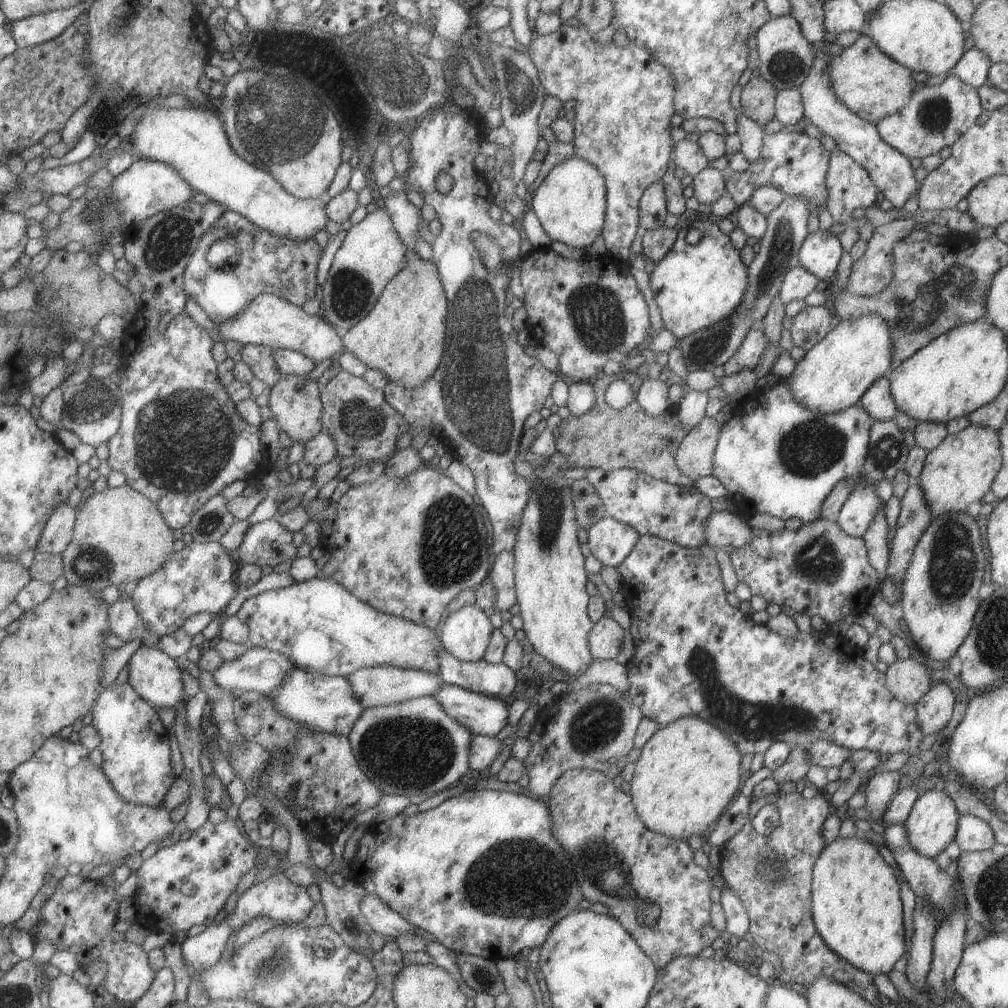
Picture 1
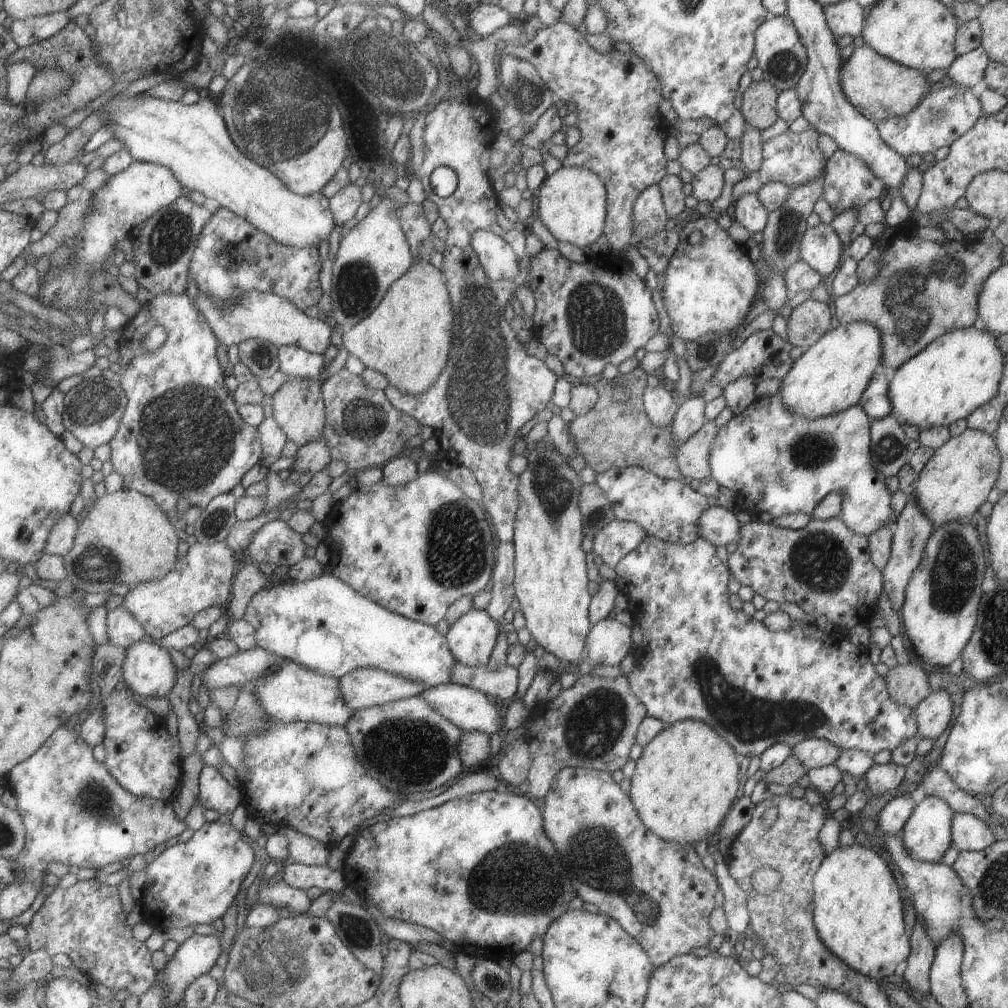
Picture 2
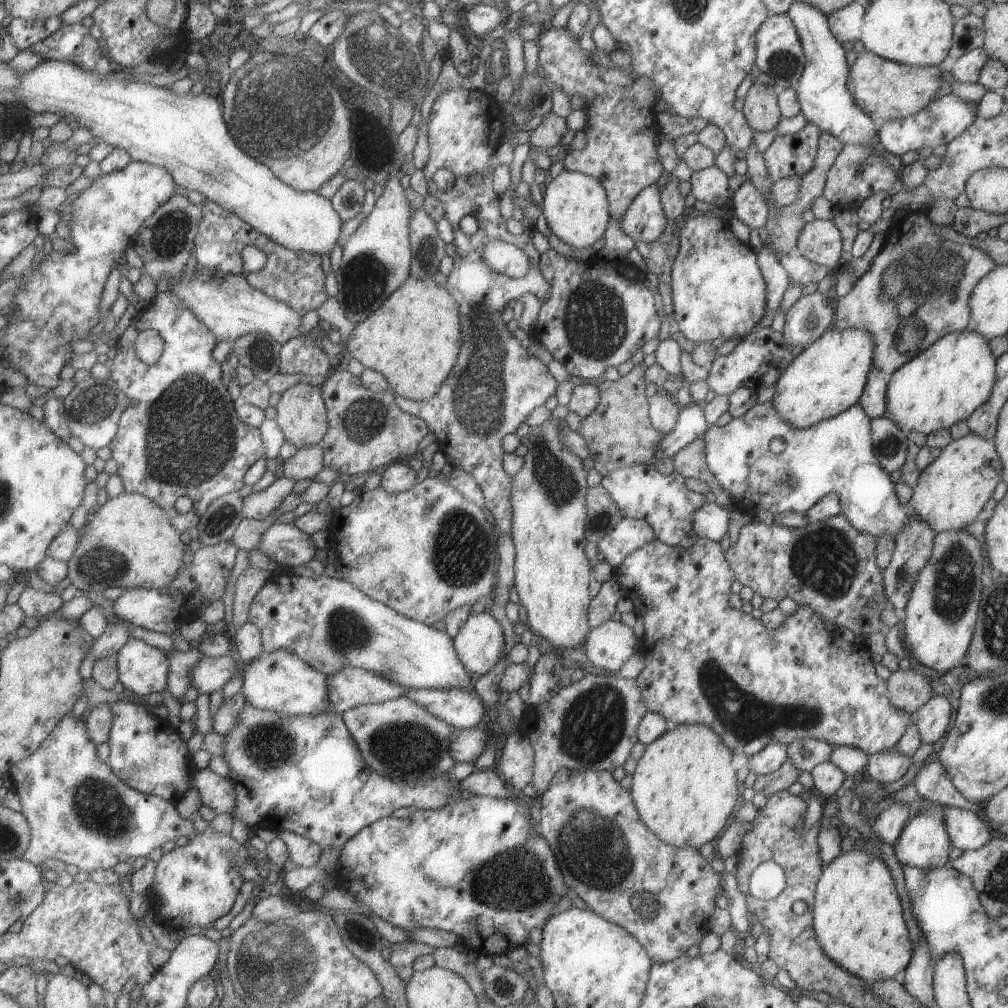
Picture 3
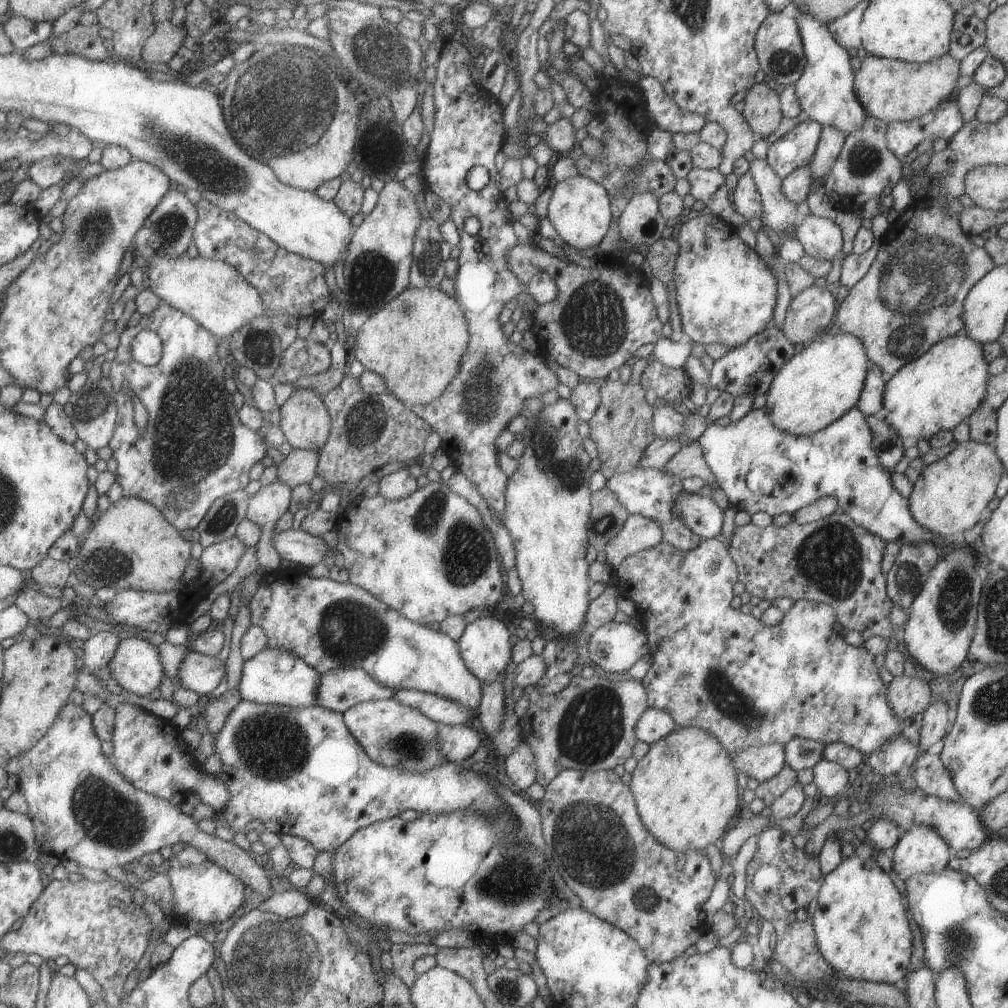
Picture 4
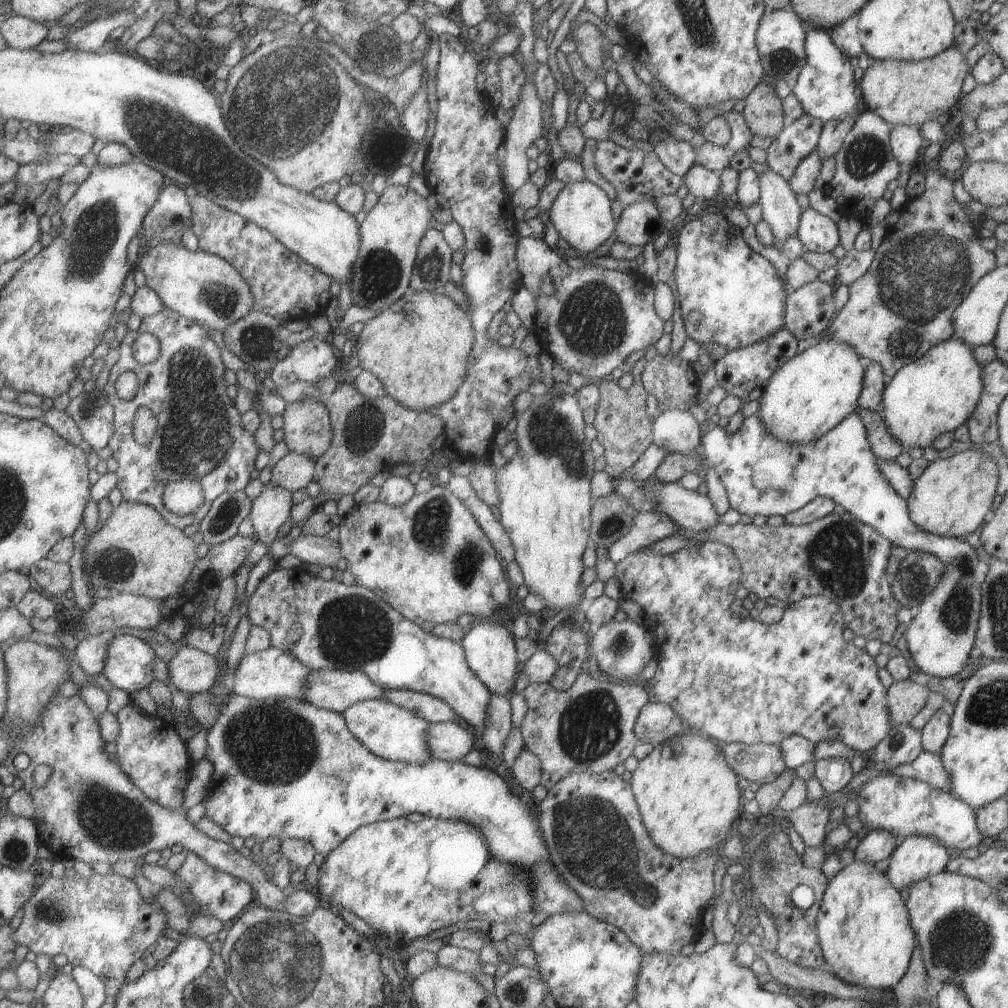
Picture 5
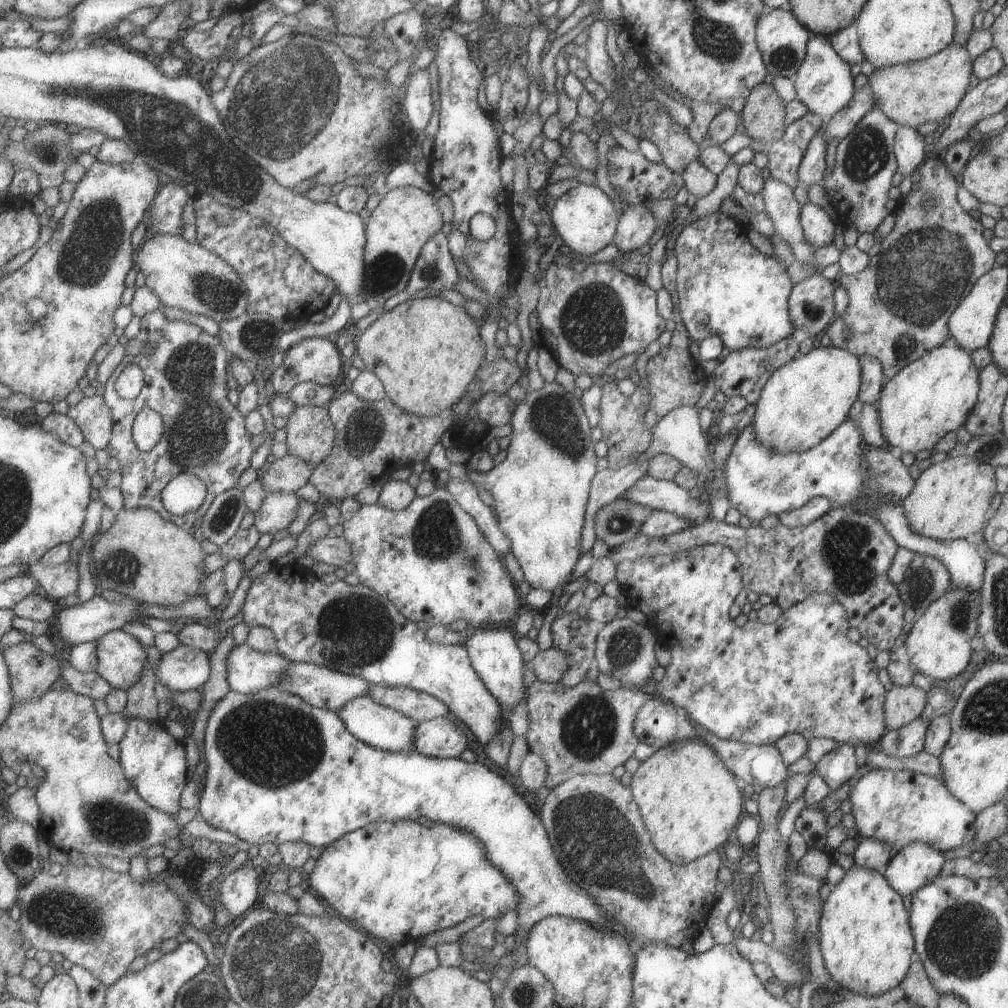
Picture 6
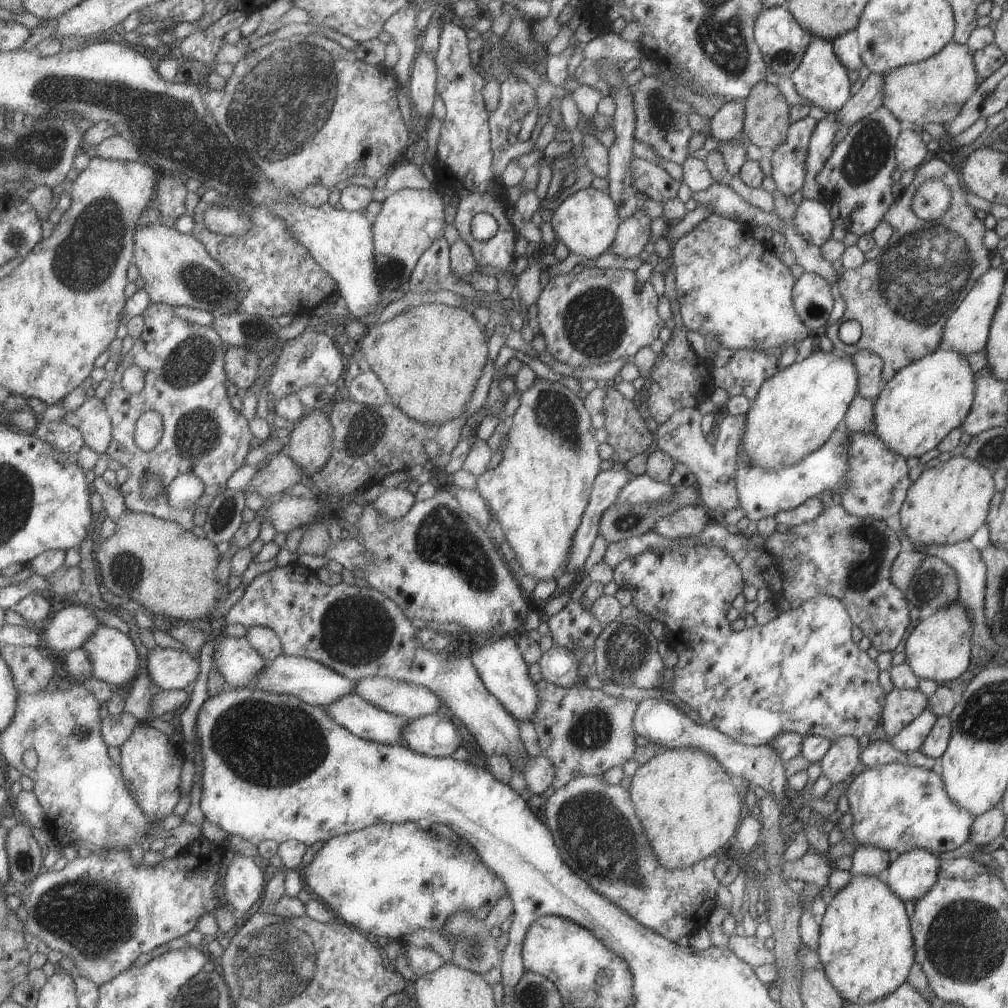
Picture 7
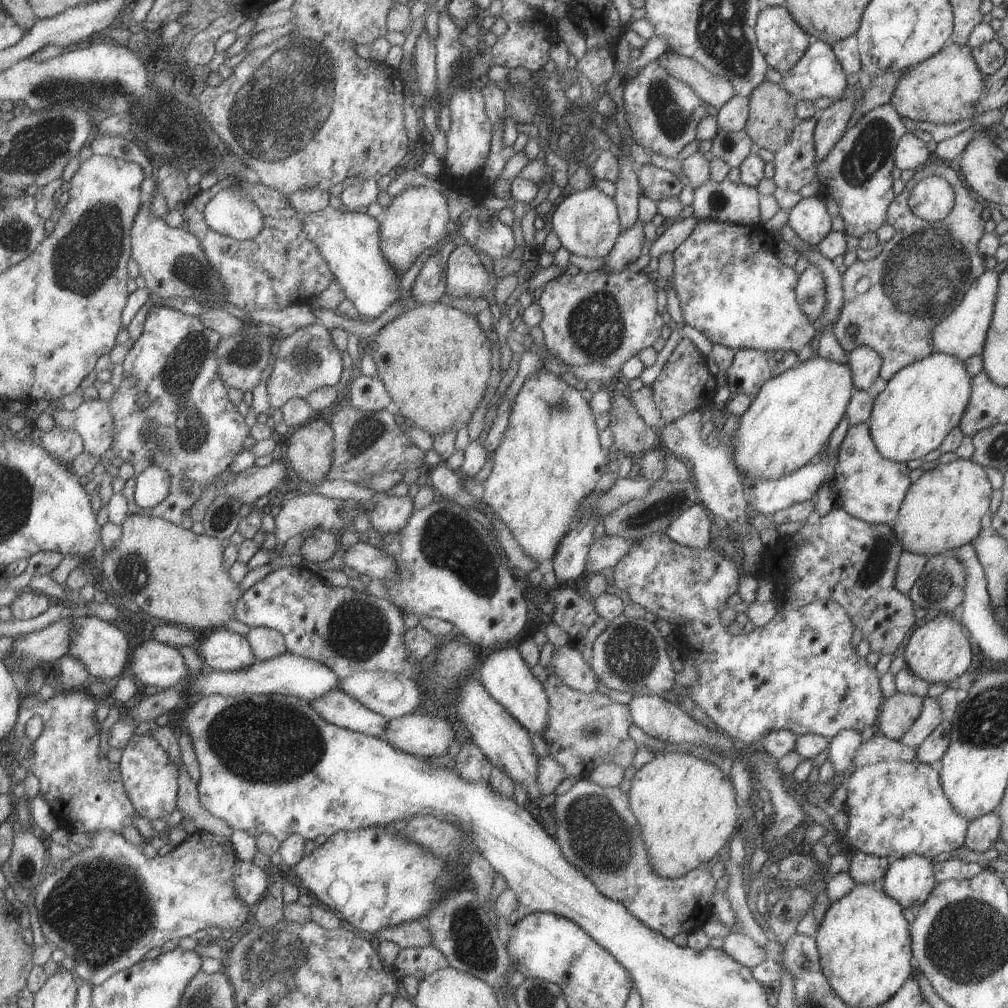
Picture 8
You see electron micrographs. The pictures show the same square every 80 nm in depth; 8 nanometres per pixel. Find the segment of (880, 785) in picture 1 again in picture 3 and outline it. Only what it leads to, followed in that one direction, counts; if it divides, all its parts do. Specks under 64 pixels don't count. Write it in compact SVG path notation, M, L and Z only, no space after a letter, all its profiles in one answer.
M895 748L868 756L864 769L873 782L891 784L902 778L911 764L911 758L899 754Z

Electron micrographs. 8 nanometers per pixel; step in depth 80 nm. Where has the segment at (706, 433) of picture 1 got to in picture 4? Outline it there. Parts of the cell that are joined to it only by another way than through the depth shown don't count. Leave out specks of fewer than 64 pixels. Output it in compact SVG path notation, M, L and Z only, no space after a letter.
M696 441L683 446L681 450L675 452L660 470L666 474L677 476L681 481L695 476L701 478L705 485L715 489L719 488L717 478L713 476L713 472L705 463L701 446Z

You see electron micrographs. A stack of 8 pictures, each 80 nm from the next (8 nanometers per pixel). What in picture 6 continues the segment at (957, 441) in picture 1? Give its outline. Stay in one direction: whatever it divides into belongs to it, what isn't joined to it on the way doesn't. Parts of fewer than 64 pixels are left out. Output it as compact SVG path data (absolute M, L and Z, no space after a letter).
M957 455L933 463L921 472L900 505L913 532L925 538L950 541L981 532L985 524L985 512L995 493L994 468L975 457Z

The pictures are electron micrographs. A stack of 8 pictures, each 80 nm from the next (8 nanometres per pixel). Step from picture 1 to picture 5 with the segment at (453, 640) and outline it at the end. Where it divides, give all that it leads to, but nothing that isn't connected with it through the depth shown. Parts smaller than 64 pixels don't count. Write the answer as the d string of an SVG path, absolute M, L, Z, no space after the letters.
M474 620L458 643L464 649L464 657L471 672L492 695L505 697L513 692L518 662L513 636L509 634L509 630L491 620Z

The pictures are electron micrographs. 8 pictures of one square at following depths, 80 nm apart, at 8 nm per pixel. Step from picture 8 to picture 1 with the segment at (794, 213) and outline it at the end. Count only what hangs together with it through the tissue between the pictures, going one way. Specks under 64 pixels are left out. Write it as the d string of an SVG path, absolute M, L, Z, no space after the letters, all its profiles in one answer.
M817 229L802 240L798 250L799 265L816 276L821 285L825 286L834 277L842 254L837 237L829 229Z

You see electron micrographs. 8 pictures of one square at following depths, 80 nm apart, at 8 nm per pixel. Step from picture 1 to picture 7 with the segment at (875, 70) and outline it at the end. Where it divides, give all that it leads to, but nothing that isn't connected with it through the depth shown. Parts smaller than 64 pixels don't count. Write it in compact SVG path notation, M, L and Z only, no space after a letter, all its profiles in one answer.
M949 41L939 52L925 60L905 65L884 74L882 105L897 120L924 125L941 123L948 125L977 88L977 76L972 52L968 46Z

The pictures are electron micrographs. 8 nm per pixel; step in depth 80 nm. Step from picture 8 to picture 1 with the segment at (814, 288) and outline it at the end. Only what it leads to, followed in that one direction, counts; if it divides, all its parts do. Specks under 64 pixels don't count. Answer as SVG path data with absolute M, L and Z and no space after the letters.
M805 305L790 318L790 337L794 346L809 350L831 328L831 312L822 306Z

